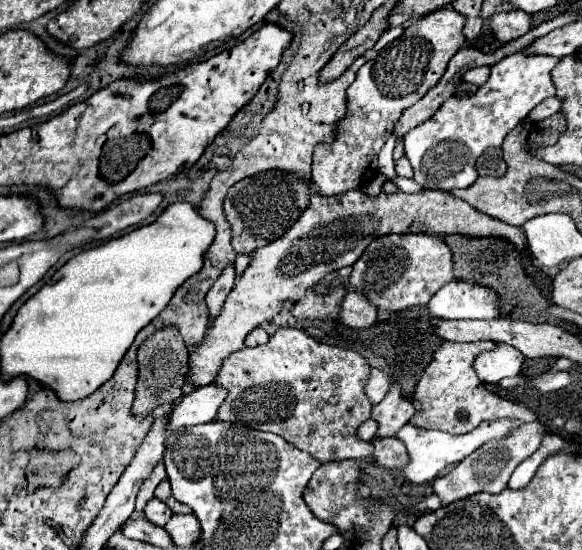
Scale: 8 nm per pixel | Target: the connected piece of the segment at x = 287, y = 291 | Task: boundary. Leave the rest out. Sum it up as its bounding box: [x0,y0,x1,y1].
[190,190,526,386]

